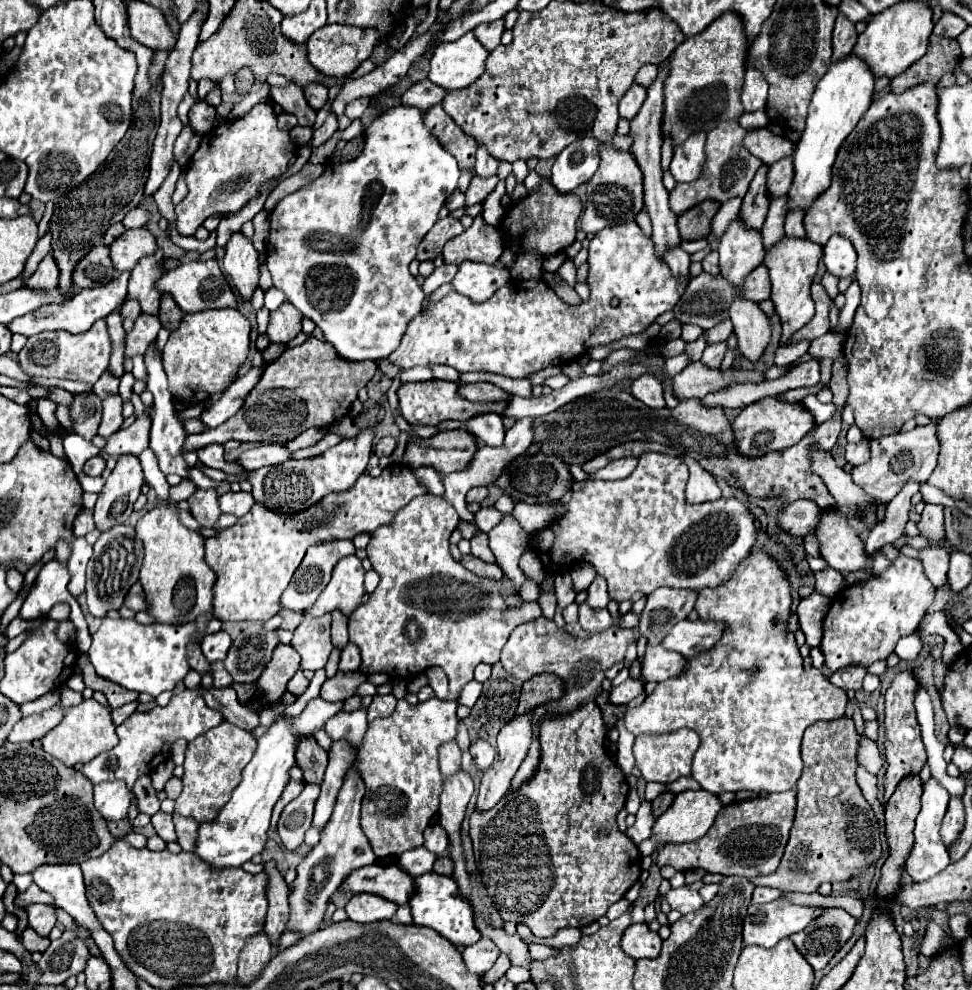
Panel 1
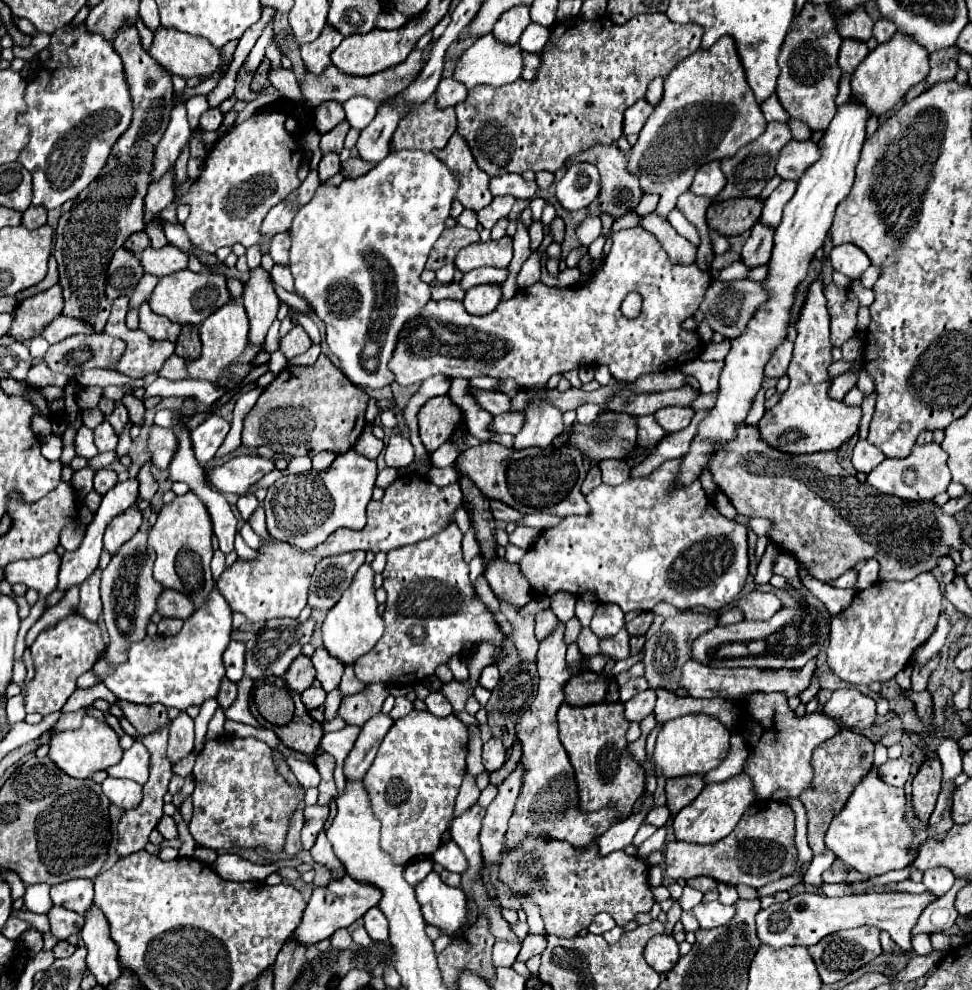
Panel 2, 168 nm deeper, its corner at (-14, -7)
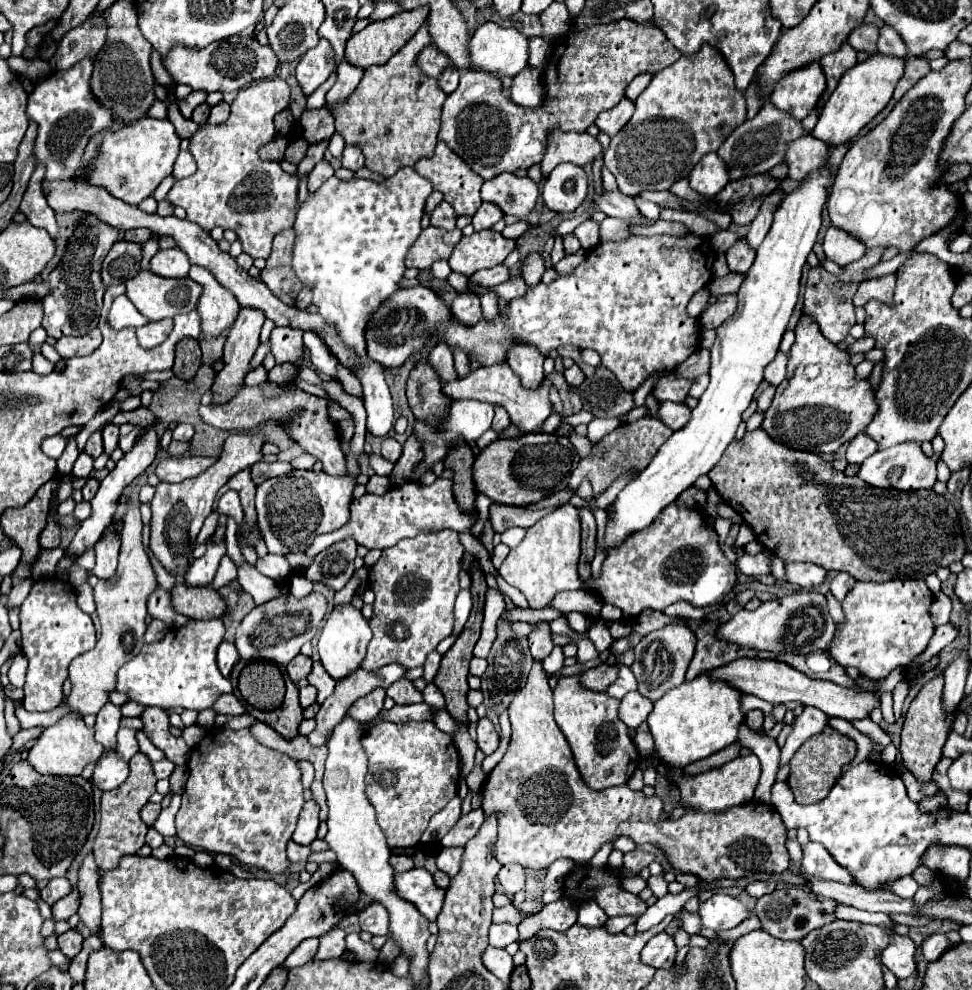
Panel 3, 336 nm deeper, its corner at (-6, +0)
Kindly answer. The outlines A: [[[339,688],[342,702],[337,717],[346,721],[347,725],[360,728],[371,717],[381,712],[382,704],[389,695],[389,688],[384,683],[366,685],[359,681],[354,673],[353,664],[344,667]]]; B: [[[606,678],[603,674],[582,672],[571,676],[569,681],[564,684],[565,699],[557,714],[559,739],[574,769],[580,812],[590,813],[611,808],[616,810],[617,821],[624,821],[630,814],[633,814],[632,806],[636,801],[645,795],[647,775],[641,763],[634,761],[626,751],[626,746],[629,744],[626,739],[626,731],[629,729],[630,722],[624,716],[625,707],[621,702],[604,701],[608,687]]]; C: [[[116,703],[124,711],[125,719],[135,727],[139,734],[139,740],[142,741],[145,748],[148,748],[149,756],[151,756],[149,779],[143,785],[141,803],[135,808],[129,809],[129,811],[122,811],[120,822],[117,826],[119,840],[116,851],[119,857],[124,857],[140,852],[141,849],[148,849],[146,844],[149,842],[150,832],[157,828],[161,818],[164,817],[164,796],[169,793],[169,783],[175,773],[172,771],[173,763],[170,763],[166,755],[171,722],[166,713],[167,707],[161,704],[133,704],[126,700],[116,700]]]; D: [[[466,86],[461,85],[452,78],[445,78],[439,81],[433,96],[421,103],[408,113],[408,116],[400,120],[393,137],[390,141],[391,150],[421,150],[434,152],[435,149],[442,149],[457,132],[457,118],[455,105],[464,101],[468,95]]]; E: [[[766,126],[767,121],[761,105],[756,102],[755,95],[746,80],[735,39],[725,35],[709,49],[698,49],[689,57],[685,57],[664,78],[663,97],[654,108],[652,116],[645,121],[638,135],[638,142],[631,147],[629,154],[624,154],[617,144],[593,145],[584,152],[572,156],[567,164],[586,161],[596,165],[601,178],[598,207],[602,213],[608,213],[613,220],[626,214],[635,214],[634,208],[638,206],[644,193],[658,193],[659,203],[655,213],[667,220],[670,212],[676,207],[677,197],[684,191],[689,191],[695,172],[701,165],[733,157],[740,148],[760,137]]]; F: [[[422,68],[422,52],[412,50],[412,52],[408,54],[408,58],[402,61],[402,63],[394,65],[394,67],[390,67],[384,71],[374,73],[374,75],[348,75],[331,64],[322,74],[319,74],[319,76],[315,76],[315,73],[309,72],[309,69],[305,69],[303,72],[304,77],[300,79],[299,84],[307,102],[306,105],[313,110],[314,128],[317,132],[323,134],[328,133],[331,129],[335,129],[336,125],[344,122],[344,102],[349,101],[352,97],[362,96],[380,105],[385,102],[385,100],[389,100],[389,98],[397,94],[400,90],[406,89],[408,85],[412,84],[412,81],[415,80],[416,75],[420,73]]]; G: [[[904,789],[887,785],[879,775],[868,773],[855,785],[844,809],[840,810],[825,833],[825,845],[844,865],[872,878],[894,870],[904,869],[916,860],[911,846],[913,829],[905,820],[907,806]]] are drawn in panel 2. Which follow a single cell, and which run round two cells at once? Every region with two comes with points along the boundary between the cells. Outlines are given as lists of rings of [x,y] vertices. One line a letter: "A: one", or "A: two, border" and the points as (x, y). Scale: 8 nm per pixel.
A: two, border (366, 686), (357, 692), (342, 697)
B: two, border (603, 701), (583, 706), (572, 706), (564, 702)
C: two, border (169, 723), (154, 731), (139, 736)
D: two, border (433, 95), (435, 104), (440, 108), (448, 106), (454, 108)
E: two, border (627, 154), (627, 169), (637, 178), (644, 192)
F: two, border (342, 104), (338, 100), (326, 100), (312, 109)
G: one

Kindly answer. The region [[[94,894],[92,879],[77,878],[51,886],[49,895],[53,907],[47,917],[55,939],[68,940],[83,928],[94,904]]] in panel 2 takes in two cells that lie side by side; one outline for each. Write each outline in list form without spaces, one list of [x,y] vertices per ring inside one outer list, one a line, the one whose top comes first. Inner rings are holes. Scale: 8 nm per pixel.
[[[84,878],[63,881],[51,886],[49,891],[53,906],[65,907],[84,918],[93,907],[94,894],[93,880]]]
[[[53,906],[47,913],[50,933],[59,940],[68,940],[72,934],[77,934],[85,925],[85,918],[65,907]]]

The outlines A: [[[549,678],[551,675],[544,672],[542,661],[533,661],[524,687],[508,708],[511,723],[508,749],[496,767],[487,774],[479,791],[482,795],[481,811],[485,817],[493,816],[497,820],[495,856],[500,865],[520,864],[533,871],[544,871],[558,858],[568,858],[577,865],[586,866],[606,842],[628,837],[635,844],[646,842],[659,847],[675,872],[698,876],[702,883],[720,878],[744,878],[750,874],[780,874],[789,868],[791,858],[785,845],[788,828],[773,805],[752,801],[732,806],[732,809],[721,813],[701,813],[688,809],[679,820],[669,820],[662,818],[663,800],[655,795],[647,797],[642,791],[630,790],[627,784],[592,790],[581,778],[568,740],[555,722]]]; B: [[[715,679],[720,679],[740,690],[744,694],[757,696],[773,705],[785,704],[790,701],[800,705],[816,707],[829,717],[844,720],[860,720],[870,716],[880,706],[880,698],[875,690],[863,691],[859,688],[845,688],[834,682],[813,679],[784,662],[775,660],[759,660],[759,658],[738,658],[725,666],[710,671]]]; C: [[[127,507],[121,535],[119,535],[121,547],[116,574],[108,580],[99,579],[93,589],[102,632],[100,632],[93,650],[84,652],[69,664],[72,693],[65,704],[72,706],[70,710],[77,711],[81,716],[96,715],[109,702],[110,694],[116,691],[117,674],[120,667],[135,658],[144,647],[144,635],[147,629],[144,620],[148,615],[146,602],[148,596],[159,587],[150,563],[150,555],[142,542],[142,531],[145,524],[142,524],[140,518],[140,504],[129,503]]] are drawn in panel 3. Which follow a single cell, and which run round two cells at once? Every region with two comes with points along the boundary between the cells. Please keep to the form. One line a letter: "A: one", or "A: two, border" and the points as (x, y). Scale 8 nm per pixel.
A: one
B: one
C: one

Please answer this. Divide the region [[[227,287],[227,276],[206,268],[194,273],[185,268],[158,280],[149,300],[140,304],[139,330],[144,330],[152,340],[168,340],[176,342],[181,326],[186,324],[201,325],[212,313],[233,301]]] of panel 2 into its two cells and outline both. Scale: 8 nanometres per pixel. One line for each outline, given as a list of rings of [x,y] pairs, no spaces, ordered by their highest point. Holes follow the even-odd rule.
[[[185,268],[171,275],[165,275],[158,280],[149,297],[149,308],[158,315],[168,317],[170,321],[180,326],[186,324],[201,325],[212,313],[233,301],[227,287],[227,276],[206,268],[199,273],[194,273]]]
[[[149,300],[140,304],[139,308],[139,330],[144,330],[152,340],[168,340],[176,342],[181,326],[168,317],[158,315],[149,308]]]

